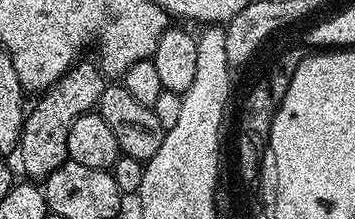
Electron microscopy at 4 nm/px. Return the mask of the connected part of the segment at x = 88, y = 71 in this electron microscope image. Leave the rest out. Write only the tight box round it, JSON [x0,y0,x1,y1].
[19,60,107,182]

